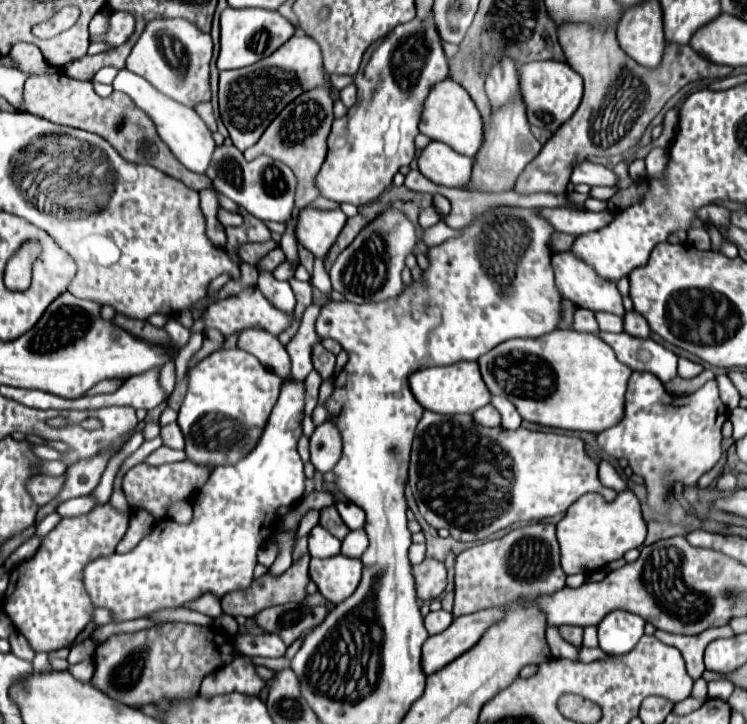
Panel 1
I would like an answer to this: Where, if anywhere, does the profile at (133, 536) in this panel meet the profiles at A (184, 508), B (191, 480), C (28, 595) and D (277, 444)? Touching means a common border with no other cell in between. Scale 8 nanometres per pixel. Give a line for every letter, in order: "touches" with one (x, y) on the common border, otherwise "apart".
A: apart
B: touches (147, 511)
C: touches (124, 533)
D: touches (137, 544)

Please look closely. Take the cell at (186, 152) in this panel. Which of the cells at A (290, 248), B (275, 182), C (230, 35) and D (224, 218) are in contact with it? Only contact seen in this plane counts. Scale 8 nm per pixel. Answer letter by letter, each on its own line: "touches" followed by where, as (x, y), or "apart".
A: apart
B: touches (210, 160)
C: apart
D: apart

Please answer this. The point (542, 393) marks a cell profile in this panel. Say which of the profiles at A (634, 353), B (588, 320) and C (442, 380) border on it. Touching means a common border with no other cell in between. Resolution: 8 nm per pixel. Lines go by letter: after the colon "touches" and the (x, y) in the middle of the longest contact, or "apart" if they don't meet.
A: touches (614, 353)
B: touches (583, 331)
C: touches (482, 378)

